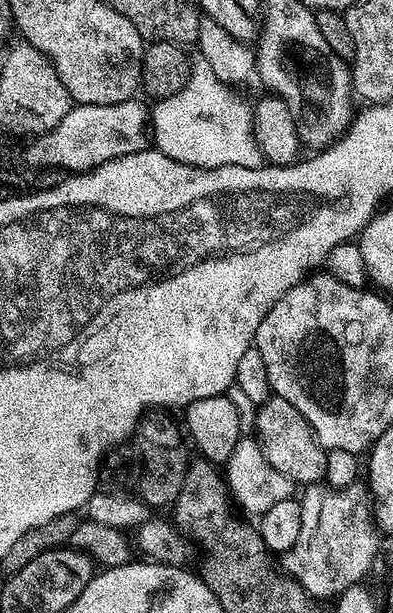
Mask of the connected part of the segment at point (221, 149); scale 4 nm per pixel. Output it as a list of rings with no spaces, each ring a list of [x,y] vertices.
[[[199,57],[191,60],[192,71],[188,75],[186,85],[182,89],[178,89],[178,93],[174,93],[170,97],[159,100],[155,104],[156,108],[152,107],[150,111],[150,133],[154,138],[155,150],[166,153],[166,157],[170,157],[174,161],[182,161],[188,165],[195,167],[225,167],[226,165],[242,165],[243,167],[258,167],[261,166],[262,156],[260,154],[260,146],[256,140],[255,134],[252,132],[252,113],[253,108],[250,103],[247,103],[242,96],[239,95],[239,90],[233,89],[229,84],[223,83],[218,77],[218,73],[214,73],[214,69],[210,69],[210,64],[205,59]]]

